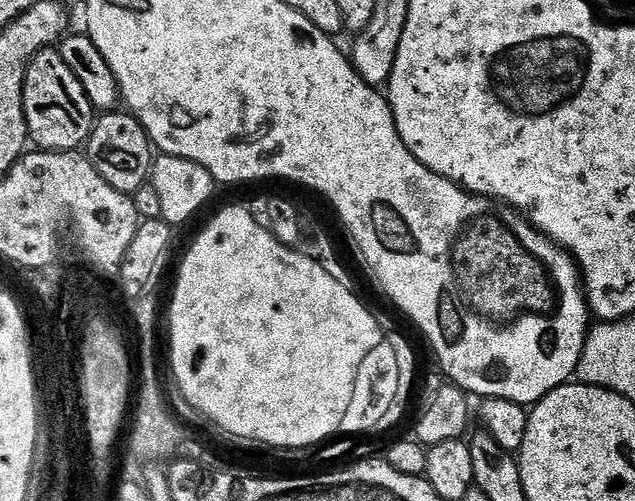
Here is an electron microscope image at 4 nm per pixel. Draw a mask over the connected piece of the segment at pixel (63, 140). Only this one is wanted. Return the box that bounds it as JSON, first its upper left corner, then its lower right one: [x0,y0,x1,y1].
[24,51,96,153]

